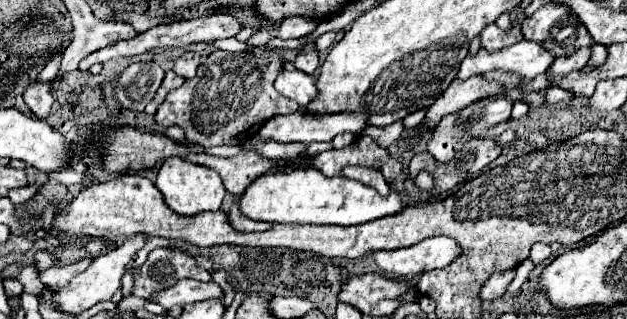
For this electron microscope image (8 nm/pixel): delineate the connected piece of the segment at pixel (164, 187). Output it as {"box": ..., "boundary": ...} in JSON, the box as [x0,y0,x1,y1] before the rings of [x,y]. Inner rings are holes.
{"box":[155,157,225,217],"boundary":[[[177,157],[165,159],[163,167],[157,173],[155,185],[161,191],[167,207],[183,217],[197,215],[203,211],[217,211],[221,207],[221,201],[225,195],[225,187],[221,183],[221,177],[217,175],[217,171],[213,171],[209,167],[195,165],[195,163],[187,163],[187,161],[177,159]]]}

